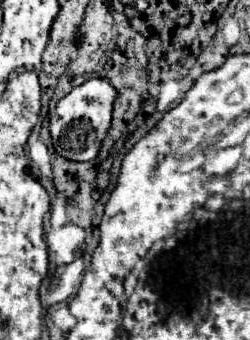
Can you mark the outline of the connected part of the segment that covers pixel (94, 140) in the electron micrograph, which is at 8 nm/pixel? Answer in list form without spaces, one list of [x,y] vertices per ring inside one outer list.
[[[90,78],[84,84],[76,86],[70,94],[66,94],[58,102],[54,114],[50,116],[50,126],[48,126],[56,152],[74,162],[94,160],[110,128],[112,106],[116,98],[118,98],[118,90],[106,78]]]

